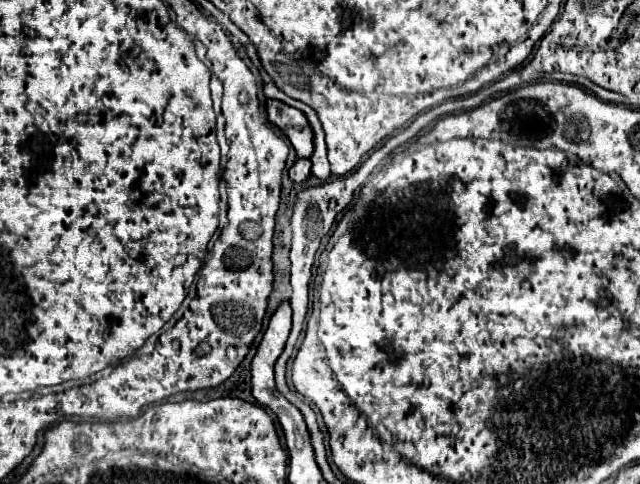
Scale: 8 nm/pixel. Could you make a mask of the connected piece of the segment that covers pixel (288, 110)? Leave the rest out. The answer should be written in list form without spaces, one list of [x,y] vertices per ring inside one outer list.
[[[267,100],[267,114],[269,122],[283,130],[283,134],[293,144],[297,158],[311,158],[313,154],[313,130],[303,112],[279,102]]]

